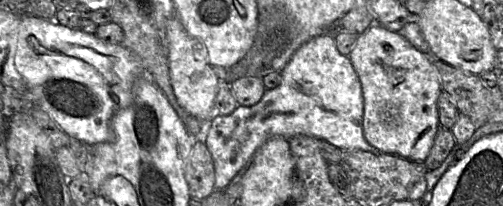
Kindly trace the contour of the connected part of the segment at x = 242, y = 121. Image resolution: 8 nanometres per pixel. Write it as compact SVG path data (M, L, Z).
M331 35L316 36L302 44L281 70L280 84L265 90L263 96L253 106L238 105L229 115L216 115L211 121L206 139L215 172L215 189L225 189L244 166L251 161L257 150L272 137L290 139L297 134L306 134L330 142L341 150L363 150L370 153L383 153L369 144L364 137L364 99L362 86L349 56L337 49Z

